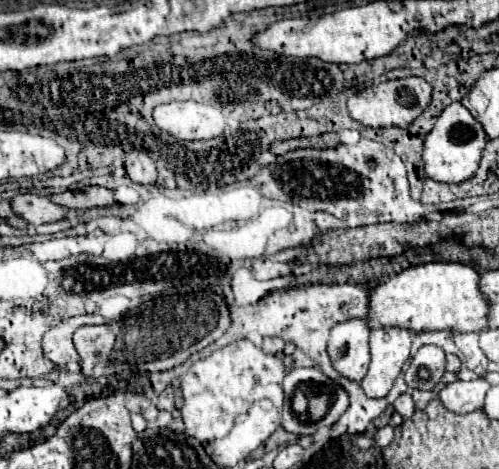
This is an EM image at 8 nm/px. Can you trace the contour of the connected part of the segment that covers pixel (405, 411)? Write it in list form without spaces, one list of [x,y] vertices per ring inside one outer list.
[[[410,393],[400,395],[392,405],[394,405],[394,409],[396,409],[402,417],[412,417],[412,413],[414,413],[414,401],[412,401]]]

